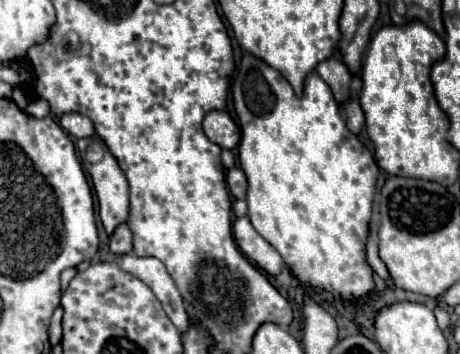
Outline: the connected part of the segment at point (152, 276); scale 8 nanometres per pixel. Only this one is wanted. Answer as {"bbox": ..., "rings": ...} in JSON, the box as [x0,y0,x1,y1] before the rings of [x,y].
{"bbox":[121,255,189,333],"rings":[[[123,255],[121,257],[121,267],[149,285],[149,289],[161,301],[167,317],[173,321],[173,325],[181,333],[189,331],[189,317],[185,313],[183,299],[181,299],[181,295],[179,295],[179,291],[177,291],[177,287],[173,283],[173,279],[169,277],[165,265],[159,259]]]}

